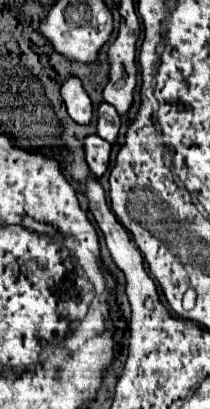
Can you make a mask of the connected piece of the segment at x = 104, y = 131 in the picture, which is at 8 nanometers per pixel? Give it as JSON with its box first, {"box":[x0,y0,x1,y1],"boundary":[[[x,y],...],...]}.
{"box":[97,103,121,145],"boundary":[[[105,103],[99,105],[97,115],[99,115],[99,119],[97,119],[97,135],[113,145],[117,141],[119,129],[121,129],[121,117],[115,113],[113,107],[109,107]]]}

